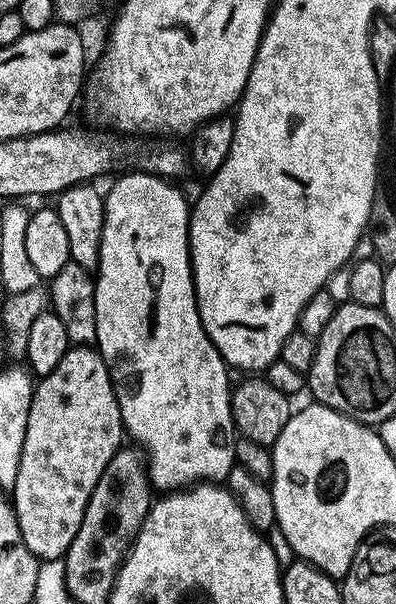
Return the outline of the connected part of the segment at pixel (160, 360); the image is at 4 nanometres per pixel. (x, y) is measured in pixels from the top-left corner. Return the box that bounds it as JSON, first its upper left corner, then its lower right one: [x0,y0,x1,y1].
[95,171,238,491]

